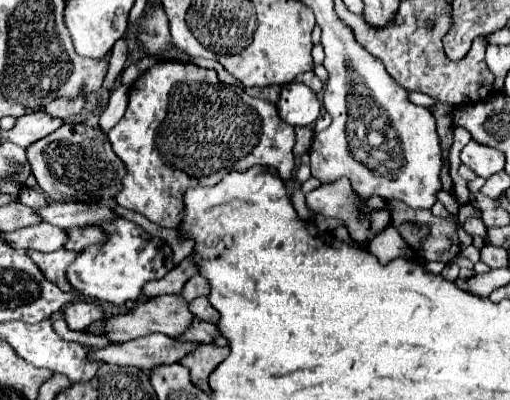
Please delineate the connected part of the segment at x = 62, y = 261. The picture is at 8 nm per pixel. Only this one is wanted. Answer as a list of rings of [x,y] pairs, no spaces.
[[[58,249],[54,253],[32,251],[30,257],[38,265],[38,269],[42,269],[42,273],[46,273],[48,281],[54,281],[54,285],[58,285],[62,291],[70,291],[70,283],[66,281],[64,273],[66,273],[66,267],[76,257],[74,251],[66,251],[66,249]]]

